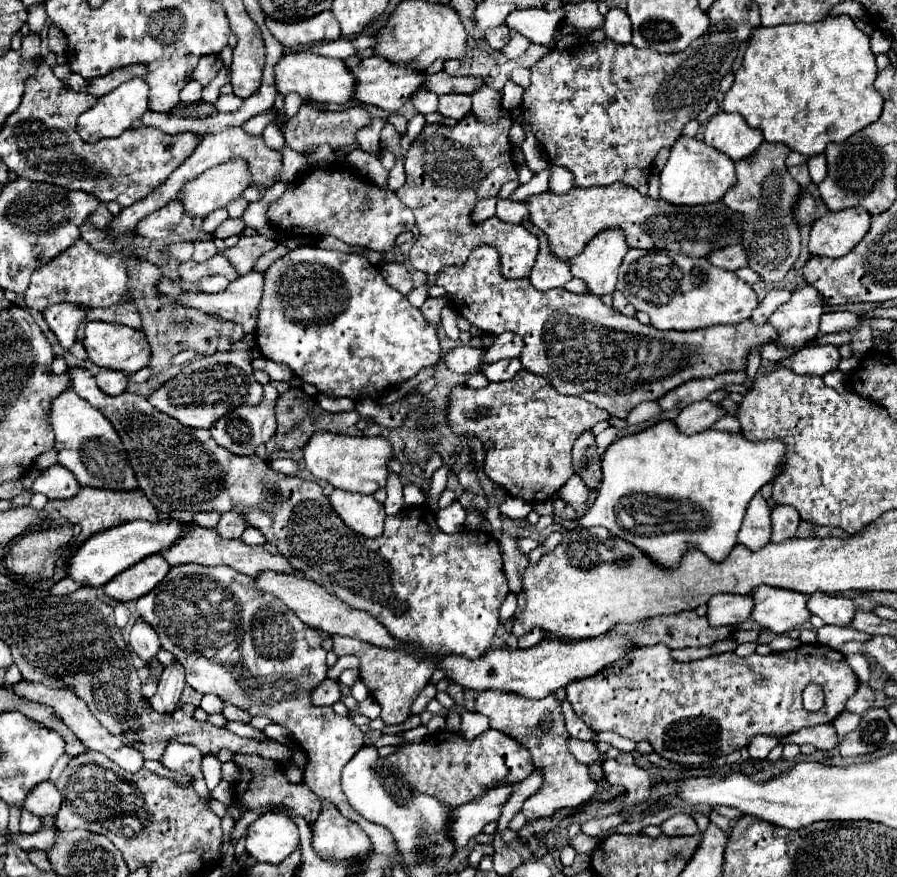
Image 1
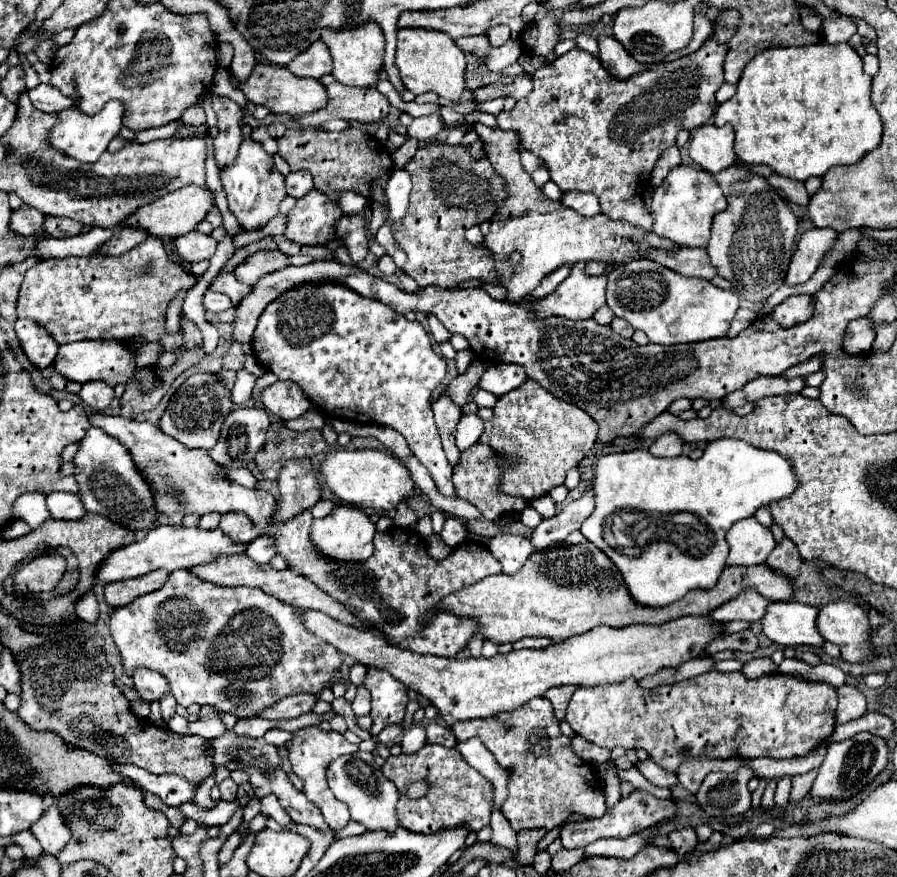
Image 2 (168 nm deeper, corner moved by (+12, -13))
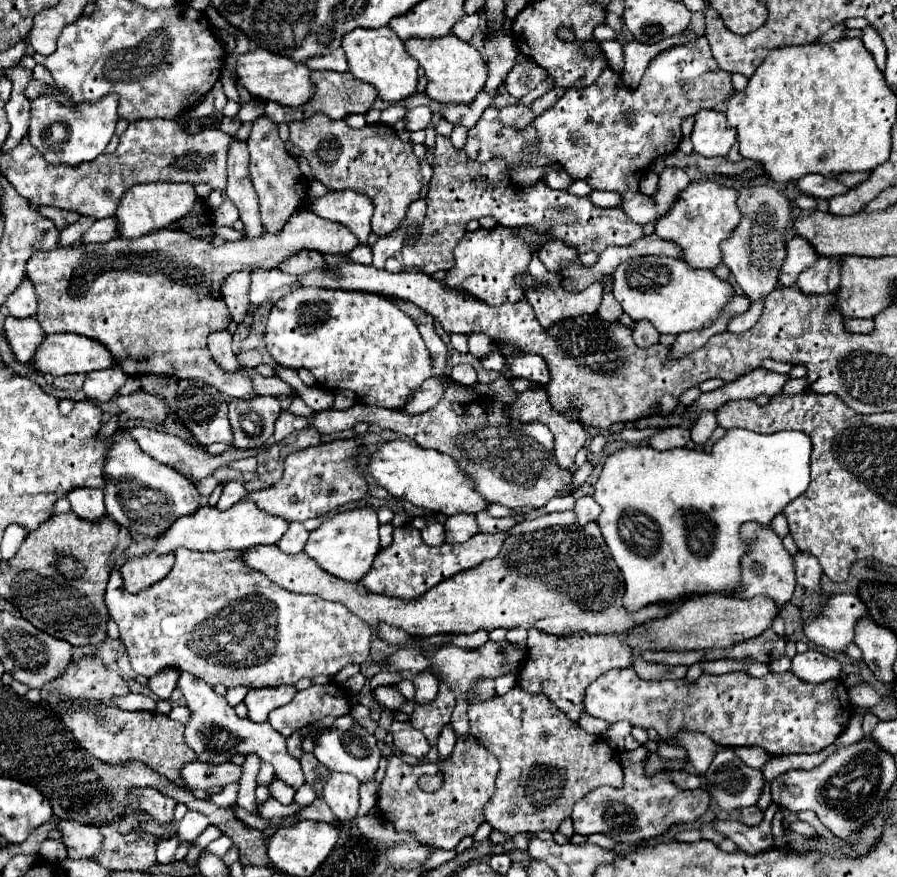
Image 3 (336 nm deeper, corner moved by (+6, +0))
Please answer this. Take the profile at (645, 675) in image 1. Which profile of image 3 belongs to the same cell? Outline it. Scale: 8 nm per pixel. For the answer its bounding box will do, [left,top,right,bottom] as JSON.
[584,666,852,756]

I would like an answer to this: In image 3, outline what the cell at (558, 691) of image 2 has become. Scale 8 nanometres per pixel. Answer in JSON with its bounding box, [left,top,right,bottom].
[518,628,632,720]

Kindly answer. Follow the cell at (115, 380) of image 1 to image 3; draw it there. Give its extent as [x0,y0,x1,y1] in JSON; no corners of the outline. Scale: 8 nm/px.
[82,366,128,402]

